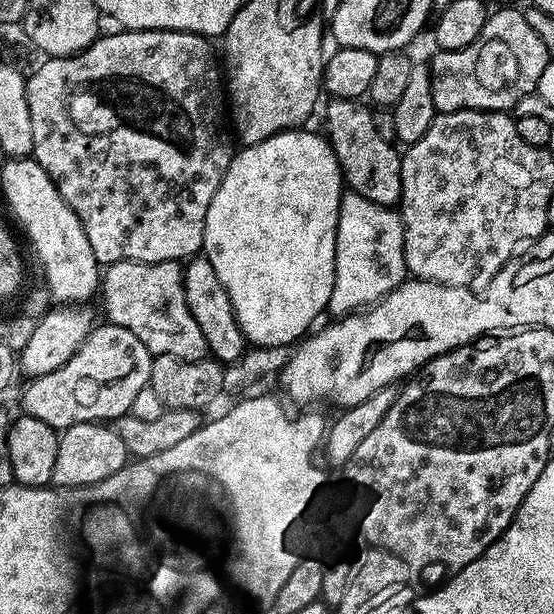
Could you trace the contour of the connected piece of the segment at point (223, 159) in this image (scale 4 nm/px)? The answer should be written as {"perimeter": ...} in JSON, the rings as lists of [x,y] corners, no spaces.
{"perimeter":[[[146,29],[117,31],[98,36],[82,53],[70,57],[50,57],[42,60],[42,65],[25,82],[27,107],[31,109],[31,132],[35,138],[32,160],[47,171],[55,183],[59,195],[75,211],[91,251],[95,251],[98,266],[114,265],[120,261],[138,261],[139,263],[177,263],[181,258],[198,252],[203,239],[203,219],[207,215],[207,203],[215,195],[215,187],[227,171],[235,156],[234,142],[227,128],[227,109],[223,104],[223,85],[219,80],[219,61],[213,58],[206,42],[199,37],[178,37],[176,35],[158,35]]]}

